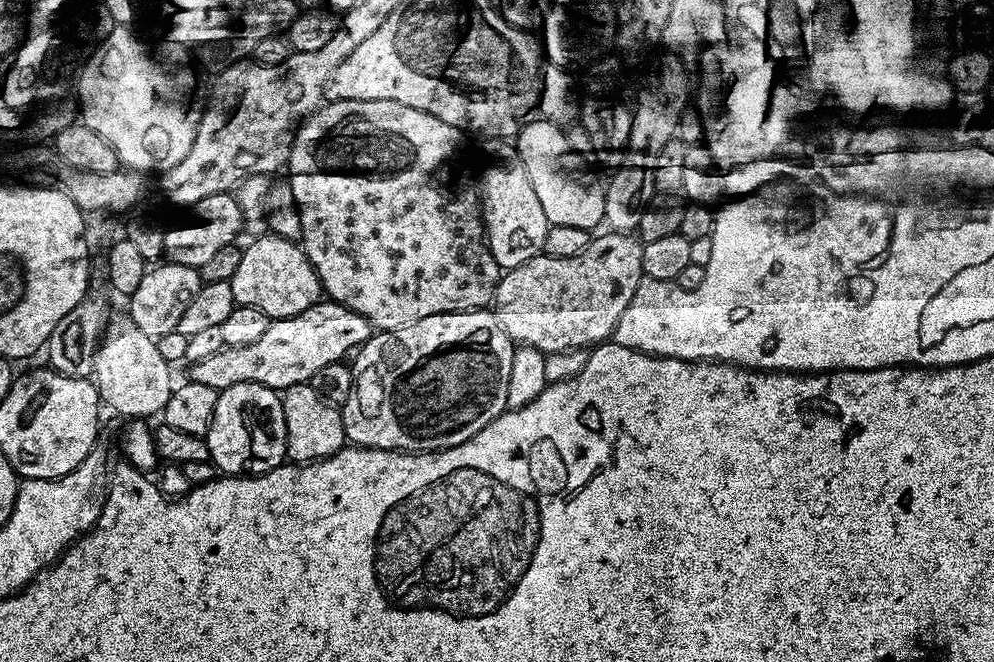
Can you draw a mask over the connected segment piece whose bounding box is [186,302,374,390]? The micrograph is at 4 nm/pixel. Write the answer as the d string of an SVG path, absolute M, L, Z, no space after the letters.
M317 302L311 304L304 312L299 312L297 316L273 319L268 325L266 334L262 334L258 342L250 342L237 348L225 346L206 358L191 361L189 368L192 369L186 376L188 380L202 382L202 386L210 386L217 390L238 386L238 382L254 382L267 388L283 390L295 384L309 383L318 374L318 370L331 364L338 364L345 349L365 344L372 335L374 335L372 323L357 312L352 312L346 306L335 302Z

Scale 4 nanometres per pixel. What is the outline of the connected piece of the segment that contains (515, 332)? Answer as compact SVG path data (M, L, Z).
M605 231L605 236L589 239L588 245L570 258L539 255L522 266L509 268L501 275L496 288L494 311L506 334L517 345L532 344L539 352L549 354L572 349L587 349L609 339L622 312L638 290L644 275L644 244L626 232Z

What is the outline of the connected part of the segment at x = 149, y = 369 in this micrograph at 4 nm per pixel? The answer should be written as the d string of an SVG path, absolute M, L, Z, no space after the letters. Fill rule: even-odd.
M130 318L107 325L94 353L96 376L94 383L100 389L100 399L127 418L149 418L163 413L166 402L173 394L172 372L169 362L158 352L156 340L142 334Z

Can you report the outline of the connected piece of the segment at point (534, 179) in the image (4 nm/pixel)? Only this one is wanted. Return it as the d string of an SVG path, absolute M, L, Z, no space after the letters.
M546 118L536 119L529 119L515 133L514 147L530 178L530 186L534 186L534 194L538 194L538 202L542 202L542 210L546 210L549 225L595 229L595 224L599 225L604 219L602 184L596 181L595 174L572 149L571 142L564 137L565 129L561 125L551 124Z

